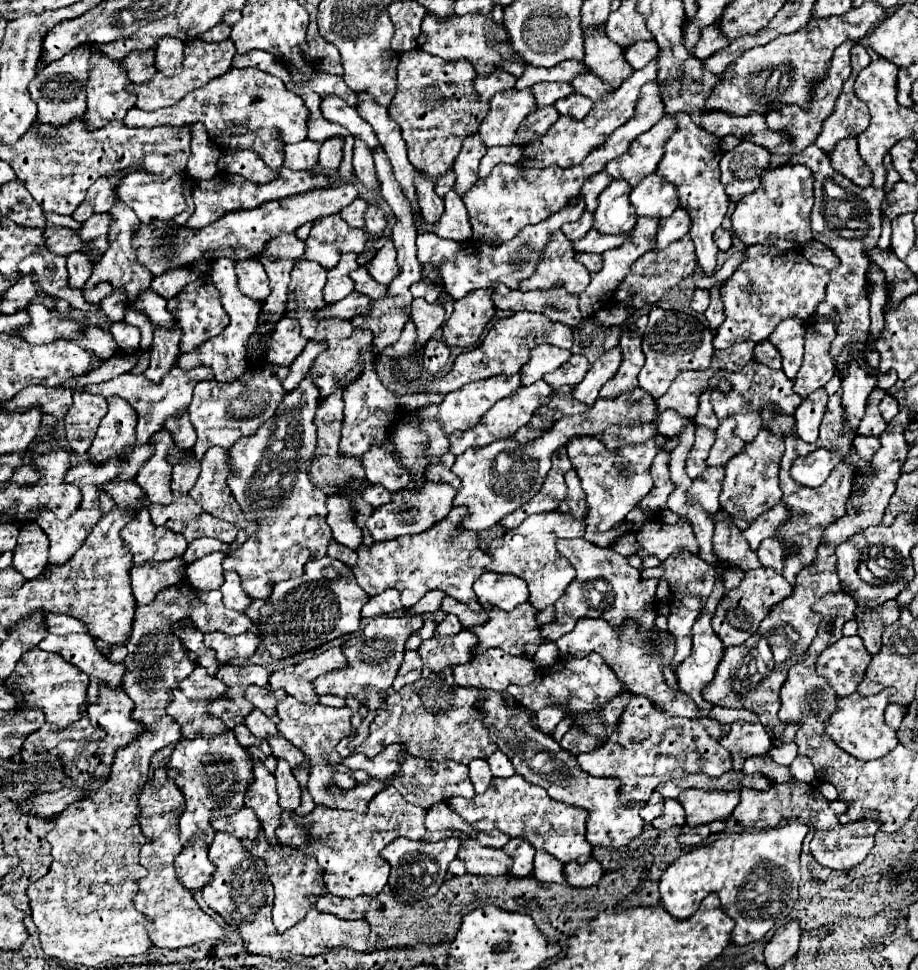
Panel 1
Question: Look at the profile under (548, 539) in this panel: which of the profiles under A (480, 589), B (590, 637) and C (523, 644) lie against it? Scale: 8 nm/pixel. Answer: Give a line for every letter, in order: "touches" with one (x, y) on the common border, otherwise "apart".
A: touches (514, 575)
B: apart
C: touches (533, 605)

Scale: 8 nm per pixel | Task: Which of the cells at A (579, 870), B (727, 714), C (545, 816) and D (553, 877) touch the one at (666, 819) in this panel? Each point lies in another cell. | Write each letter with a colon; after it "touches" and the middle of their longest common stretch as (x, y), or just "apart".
A: apart
B: apart
C: apart
D: apart

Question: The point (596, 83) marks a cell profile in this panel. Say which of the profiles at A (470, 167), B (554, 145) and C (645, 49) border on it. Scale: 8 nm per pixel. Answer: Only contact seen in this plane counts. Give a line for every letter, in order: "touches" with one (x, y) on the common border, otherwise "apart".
A: apart
B: touches (604, 96)
C: apart

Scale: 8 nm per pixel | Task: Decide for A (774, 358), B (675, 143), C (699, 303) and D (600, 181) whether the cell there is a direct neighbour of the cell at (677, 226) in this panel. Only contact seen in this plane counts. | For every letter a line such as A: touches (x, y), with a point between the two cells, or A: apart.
A: apart
B: touches (689, 216)
C: apart
D: apart

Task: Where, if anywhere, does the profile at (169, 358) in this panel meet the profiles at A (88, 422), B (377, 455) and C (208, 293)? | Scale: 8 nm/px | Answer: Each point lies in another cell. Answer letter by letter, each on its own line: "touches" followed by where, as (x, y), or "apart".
A: apart
B: apart
C: touches (180, 338)

